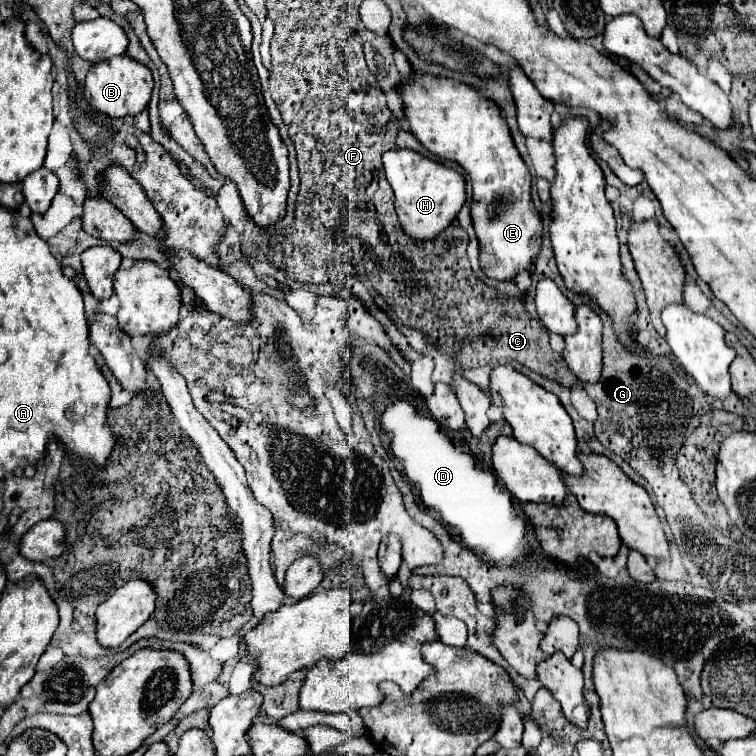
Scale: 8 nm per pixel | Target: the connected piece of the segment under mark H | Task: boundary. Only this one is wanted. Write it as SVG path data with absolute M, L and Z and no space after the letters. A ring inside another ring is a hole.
M389 150L383 154L387 182L395 192L395 208L401 228L415 240L433 240L459 214L465 204L465 178L439 162L433 162L413 150Z

